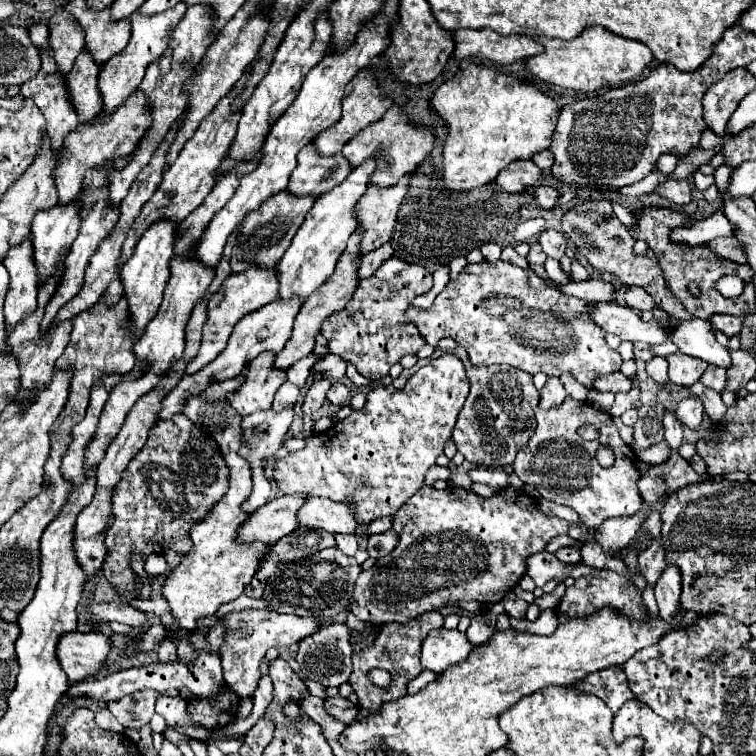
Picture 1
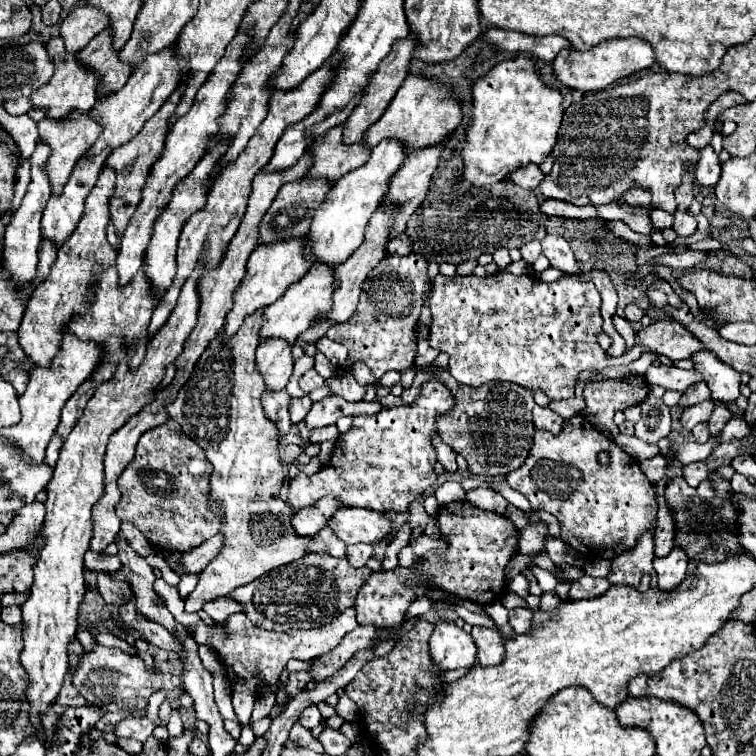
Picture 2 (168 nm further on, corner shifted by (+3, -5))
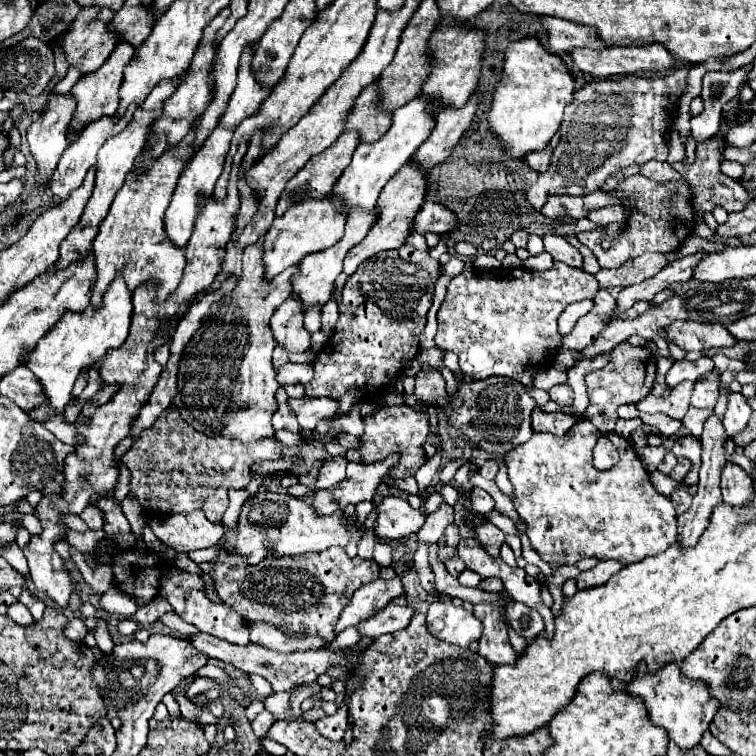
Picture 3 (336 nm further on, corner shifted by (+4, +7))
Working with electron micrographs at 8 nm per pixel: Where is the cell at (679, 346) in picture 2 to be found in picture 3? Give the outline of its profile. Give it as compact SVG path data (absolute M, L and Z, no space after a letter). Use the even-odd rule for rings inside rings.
M677 320L669 328L665 328L667 340L681 346L683 350L709 350L709 348L729 348L737 340L729 336L723 324L701 324L701 322L685 322Z

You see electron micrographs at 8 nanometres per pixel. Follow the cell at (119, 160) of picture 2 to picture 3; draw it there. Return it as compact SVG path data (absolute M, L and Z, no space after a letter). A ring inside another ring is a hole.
M223 8L207 26L205 26L205 32L203 32L203 38L201 38L201 44L191 60L191 66L189 66L189 74L187 78L181 82L181 86L175 90L175 94L165 102L163 106L163 116L155 122L153 126L153 134L149 136L149 142L155 138L155 134L159 132L167 132L167 138L169 138L169 144L177 144L191 128L191 124L195 122L197 116L201 116L201 112L209 106L209 100L213 100L213 76L209 72L209 68L213 68L213 60L217 60L217 48L219 44L213 44L213 36L217 34L217 28L221 28L221 24L225 24L225 20L229 18L229 8Z

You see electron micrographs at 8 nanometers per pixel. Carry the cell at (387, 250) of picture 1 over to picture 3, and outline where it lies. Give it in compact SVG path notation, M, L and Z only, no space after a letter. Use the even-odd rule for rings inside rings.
M425 202L423 208L417 212L415 226L415 232L419 234L435 232L441 236L449 232L453 226L457 226L457 216L453 216L453 212L449 212L445 206L437 202Z

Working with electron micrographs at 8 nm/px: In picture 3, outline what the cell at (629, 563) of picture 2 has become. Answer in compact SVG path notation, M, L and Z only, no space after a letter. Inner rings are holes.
M605 560L605 562L599 562L593 570L587 570L587 572L581 572L575 582L577 582L577 590L587 590L587 588L593 588L593 586L601 586L605 584L613 574L617 574L621 570L621 562L615 562L615 560Z

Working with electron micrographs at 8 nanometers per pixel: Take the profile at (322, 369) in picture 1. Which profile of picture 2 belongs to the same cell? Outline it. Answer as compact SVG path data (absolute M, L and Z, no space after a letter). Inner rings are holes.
M312 368L312 370L308 370L302 378L300 378L300 388L306 392L306 394L310 394L312 390L316 390L316 388L320 388L320 386L324 386L326 384L326 380Z

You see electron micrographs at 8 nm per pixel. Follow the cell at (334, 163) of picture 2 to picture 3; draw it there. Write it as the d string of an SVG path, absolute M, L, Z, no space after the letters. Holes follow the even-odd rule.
M371 82L355 100L353 112L347 118L347 130L357 130L361 142L377 142L389 130L391 114L377 108L377 82Z

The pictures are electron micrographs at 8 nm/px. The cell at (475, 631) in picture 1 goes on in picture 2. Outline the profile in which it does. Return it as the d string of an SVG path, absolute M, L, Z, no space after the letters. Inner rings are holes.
M474 626L472 628L474 644L478 646L478 664L482 666L496 666L502 662L504 654L504 638L498 630Z

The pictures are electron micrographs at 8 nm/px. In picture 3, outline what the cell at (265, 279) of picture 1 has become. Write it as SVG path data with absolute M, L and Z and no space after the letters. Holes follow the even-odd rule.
M323 196L321 200L303 200L301 204L293 204L289 212L285 212L285 216L273 220L271 228L265 234L263 262L267 278L273 278L285 268L299 264L311 252L319 252L337 244L345 232L345 220L345 212L339 214L337 208L333 208L333 200L329 200L329 196Z

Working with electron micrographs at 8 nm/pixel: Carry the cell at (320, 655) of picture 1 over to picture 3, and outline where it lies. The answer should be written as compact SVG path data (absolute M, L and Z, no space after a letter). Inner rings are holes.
M391 602L381 612L377 612L375 616L359 622L357 628L359 628L361 636L377 638L381 634L393 634L397 630L407 628L409 620L413 618L413 614L415 614L415 608L411 604L399 606L399 604Z

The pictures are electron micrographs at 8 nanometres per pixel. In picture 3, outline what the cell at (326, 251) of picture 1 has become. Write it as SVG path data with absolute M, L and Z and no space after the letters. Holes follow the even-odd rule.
M415 96L413 100L409 100L407 104L397 108L393 112L393 124L387 130L387 134L383 134L373 144L359 144L357 146L351 164L345 168L345 172L341 174L337 184L333 186L333 194L335 194L337 202L345 202L347 208L355 208L355 206L367 208L367 210L375 208L383 186L391 180L391 176L401 166L405 166L409 162L415 148L419 148L431 136L439 108L441 108L439 98L427 100L425 96Z

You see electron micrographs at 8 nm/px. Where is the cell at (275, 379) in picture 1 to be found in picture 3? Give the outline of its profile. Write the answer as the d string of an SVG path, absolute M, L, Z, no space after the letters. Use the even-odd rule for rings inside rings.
M289 296L273 314L271 330L275 340L289 352L305 352L311 346L311 334L305 330L301 304Z

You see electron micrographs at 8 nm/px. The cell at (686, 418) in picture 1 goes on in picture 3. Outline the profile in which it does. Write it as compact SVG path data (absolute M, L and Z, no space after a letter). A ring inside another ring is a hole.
M711 370L701 380L695 382L691 404L695 408L713 408L719 398L719 372Z

